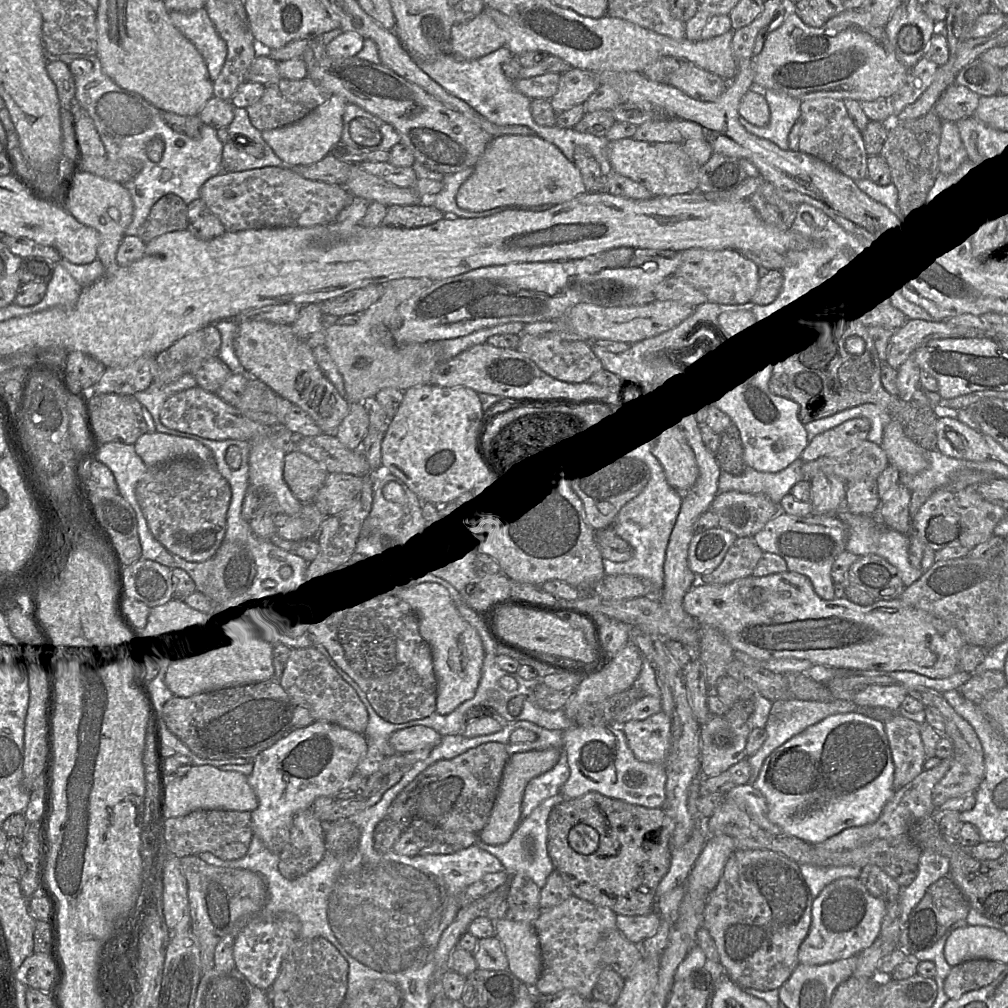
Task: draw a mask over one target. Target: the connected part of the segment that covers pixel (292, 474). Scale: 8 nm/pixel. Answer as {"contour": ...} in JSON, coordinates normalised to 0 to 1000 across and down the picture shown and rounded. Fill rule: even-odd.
{"contour":[[[293,445],[284,448],[281,473],[290,490],[299,499],[310,498],[324,471],[323,463],[308,452]]]}

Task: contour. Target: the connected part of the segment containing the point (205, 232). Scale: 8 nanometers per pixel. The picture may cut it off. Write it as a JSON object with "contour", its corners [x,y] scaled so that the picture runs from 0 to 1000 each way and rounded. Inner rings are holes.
{"contour":[[[198,195],[187,204],[187,228],[197,238],[205,239],[224,230],[216,215],[204,204]]]}

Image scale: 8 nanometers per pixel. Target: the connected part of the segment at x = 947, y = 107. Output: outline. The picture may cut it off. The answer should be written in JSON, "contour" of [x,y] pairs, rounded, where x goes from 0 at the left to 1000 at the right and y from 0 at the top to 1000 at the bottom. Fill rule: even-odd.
{"contour":[[[946,82],[935,93],[927,111],[935,120],[948,122],[957,116],[967,115],[972,97],[961,87]]]}

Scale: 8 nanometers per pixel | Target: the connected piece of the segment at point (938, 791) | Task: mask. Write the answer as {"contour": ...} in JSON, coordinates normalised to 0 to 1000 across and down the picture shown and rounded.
{"contour":[[[910,681],[903,683],[901,688],[909,692],[917,700],[925,700],[932,704],[938,717],[937,729],[940,731],[946,739],[946,747],[942,761],[925,784],[927,800],[931,802],[943,792],[967,786],[976,772],[977,758],[975,743],[965,722],[946,705],[933,687],[920,682]]]}

